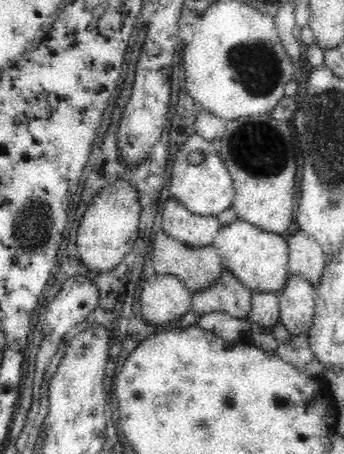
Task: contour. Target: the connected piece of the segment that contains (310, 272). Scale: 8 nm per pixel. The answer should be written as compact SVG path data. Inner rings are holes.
M295 231L287 239L288 265L291 275L301 275L307 278L313 286L319 283L326 262L322 247L311 235Z

